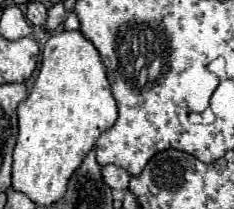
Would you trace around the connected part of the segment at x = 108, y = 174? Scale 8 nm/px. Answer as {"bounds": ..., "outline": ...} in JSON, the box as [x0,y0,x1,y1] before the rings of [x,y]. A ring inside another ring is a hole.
{"bounds":[102,164,130,190],"outline":[[[108,164],[102,168],[102,178],[104,182],[110,186],[110,188],[118,188],[118,190],[126,190],[128,188],[128,180],[130,180],[130,174],[120,168],[120,166],[114,166],[114,164]]]}

